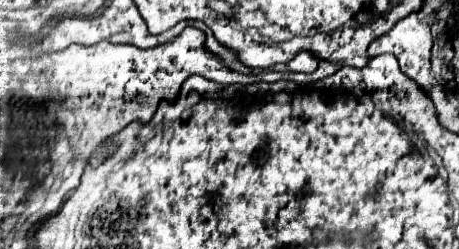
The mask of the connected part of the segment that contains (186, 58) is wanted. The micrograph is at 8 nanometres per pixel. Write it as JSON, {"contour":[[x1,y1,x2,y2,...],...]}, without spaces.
{"contour":[[184,28,182,34,170,42,170,50,178,50,178,70,186,70,186,76,200,74,202,76,202,46,206,42,206,34,198,28]]}

